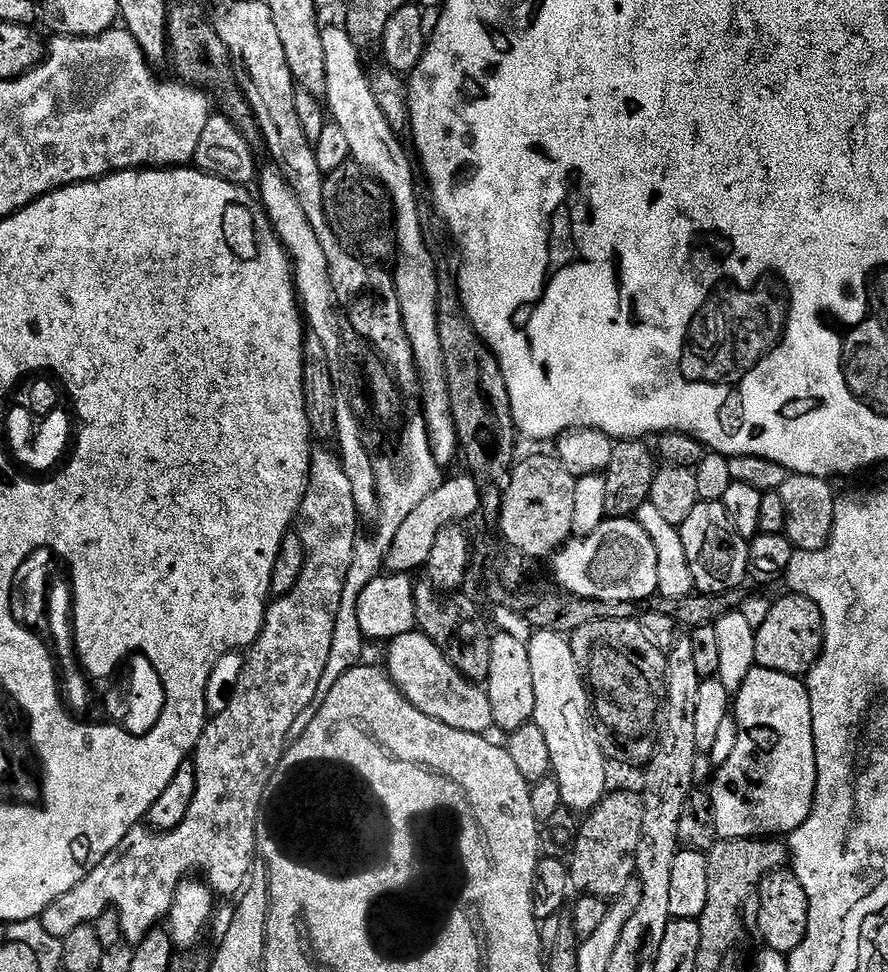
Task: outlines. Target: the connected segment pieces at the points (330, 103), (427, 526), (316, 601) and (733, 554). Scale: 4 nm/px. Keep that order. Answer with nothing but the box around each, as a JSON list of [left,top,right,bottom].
[[322,27,457,466],[386,472,483,574],[39,451,358,942],[679,502,749,596]]

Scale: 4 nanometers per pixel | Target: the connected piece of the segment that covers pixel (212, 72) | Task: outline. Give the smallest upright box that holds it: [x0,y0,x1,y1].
[168,4,260,142]

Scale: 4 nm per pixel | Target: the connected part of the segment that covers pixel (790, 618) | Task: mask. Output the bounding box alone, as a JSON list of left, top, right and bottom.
[756,595,824,678]

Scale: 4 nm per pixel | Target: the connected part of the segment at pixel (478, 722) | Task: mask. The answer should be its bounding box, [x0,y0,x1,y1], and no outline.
[386,630,493,735]

